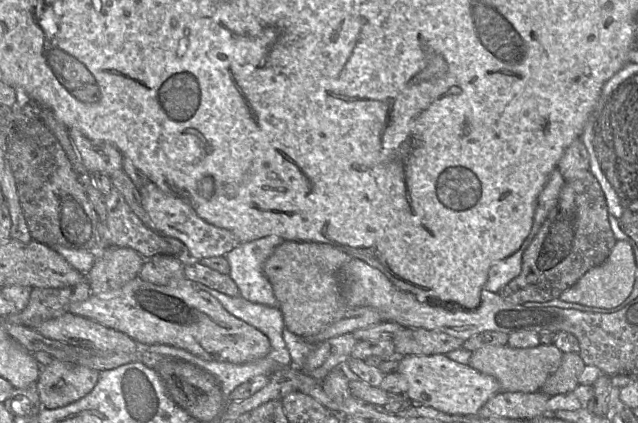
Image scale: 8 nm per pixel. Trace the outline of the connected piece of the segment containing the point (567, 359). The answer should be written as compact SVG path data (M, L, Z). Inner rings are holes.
M564 353L559 367L547 378L540 391L550 397L574 392L585 366L579 353Z

